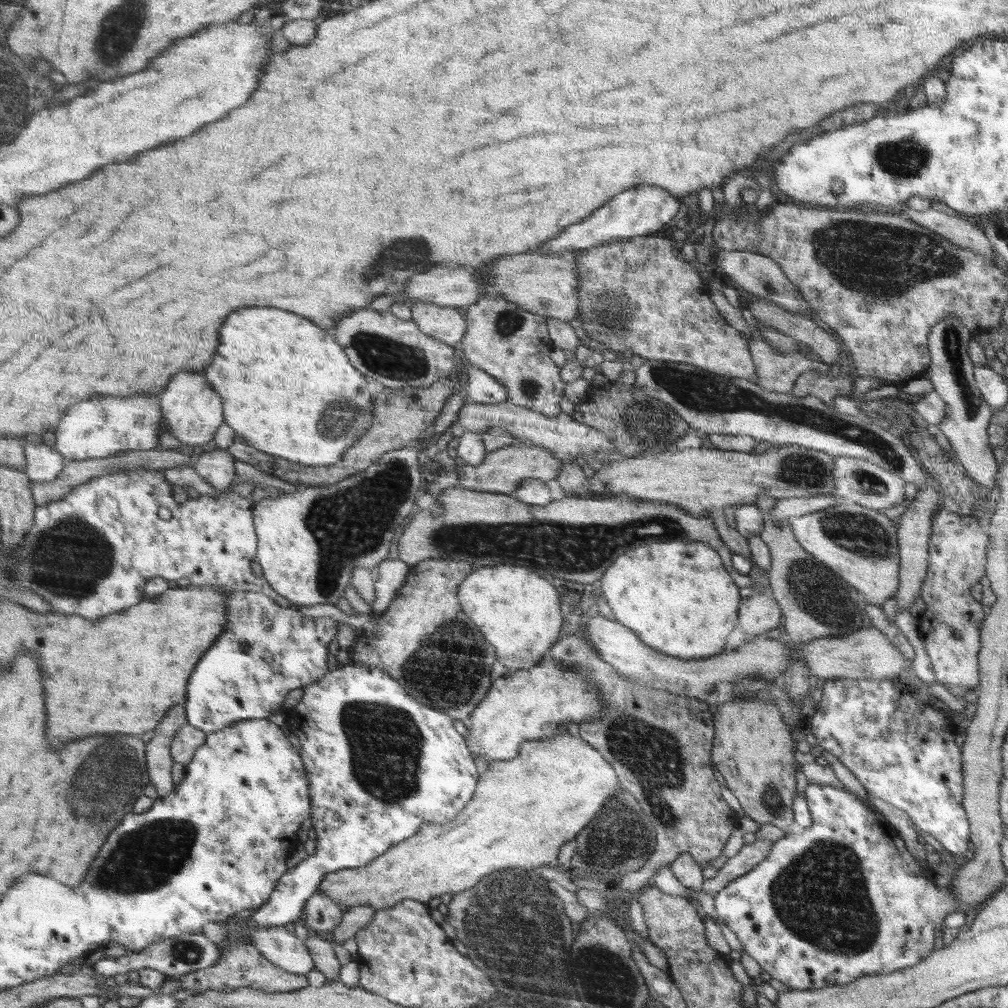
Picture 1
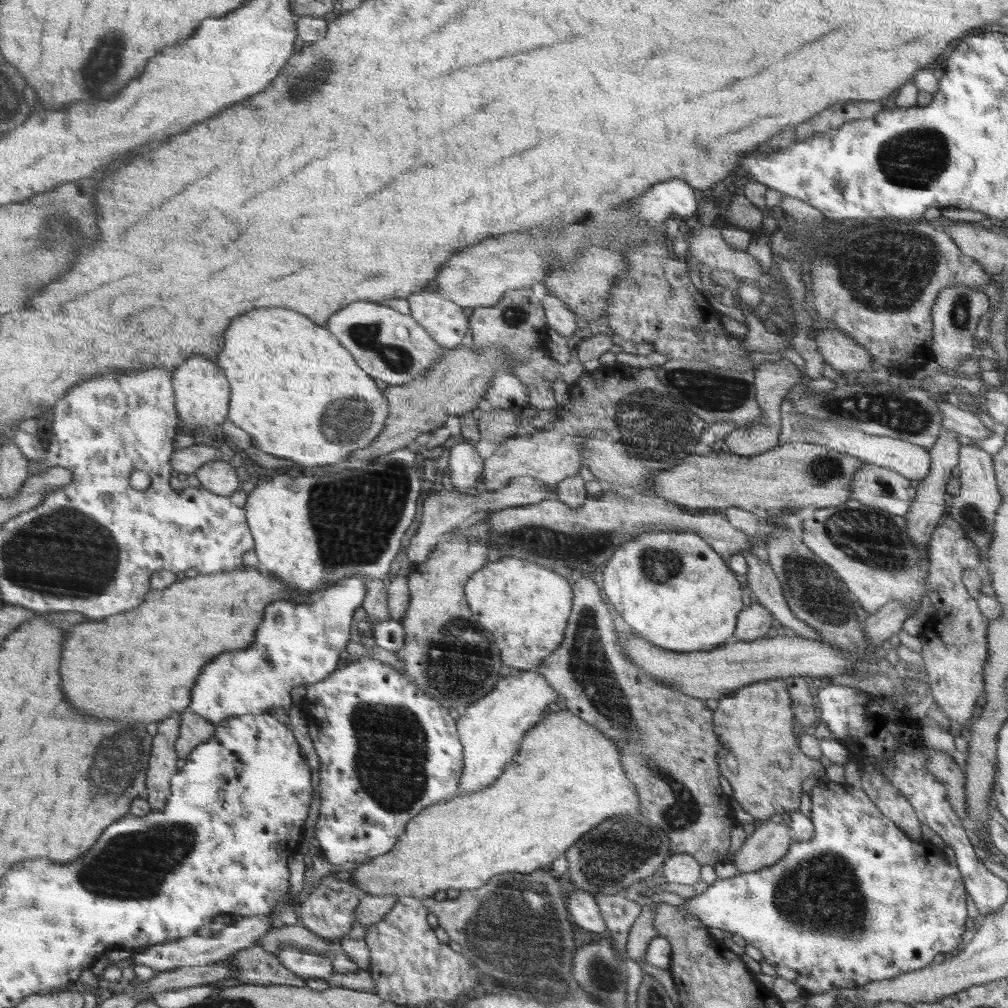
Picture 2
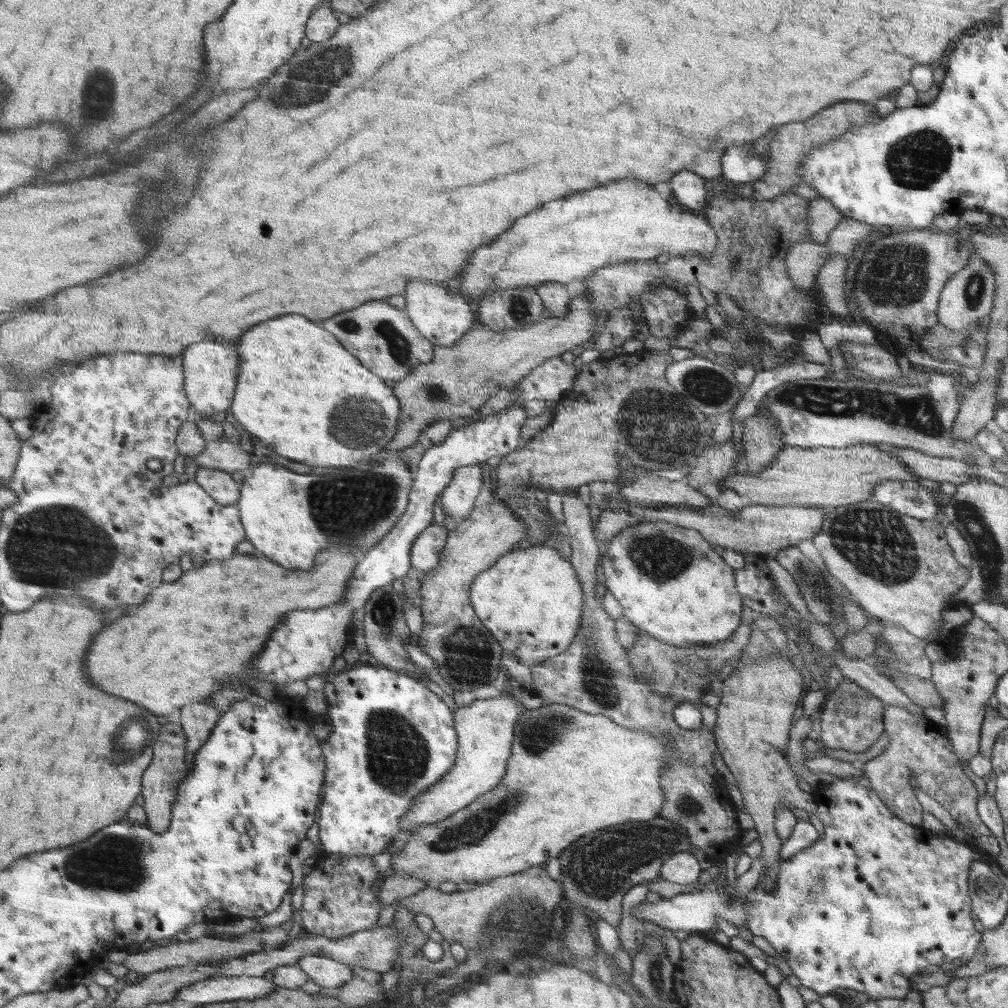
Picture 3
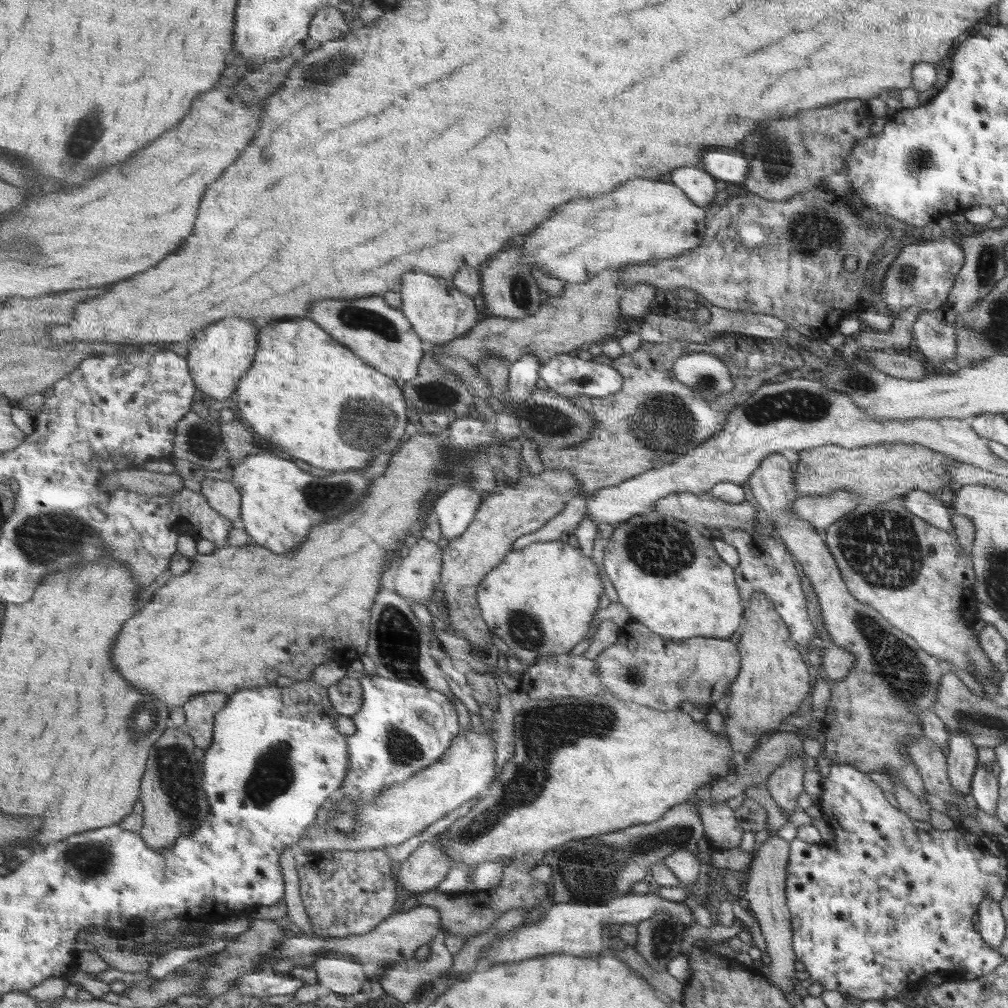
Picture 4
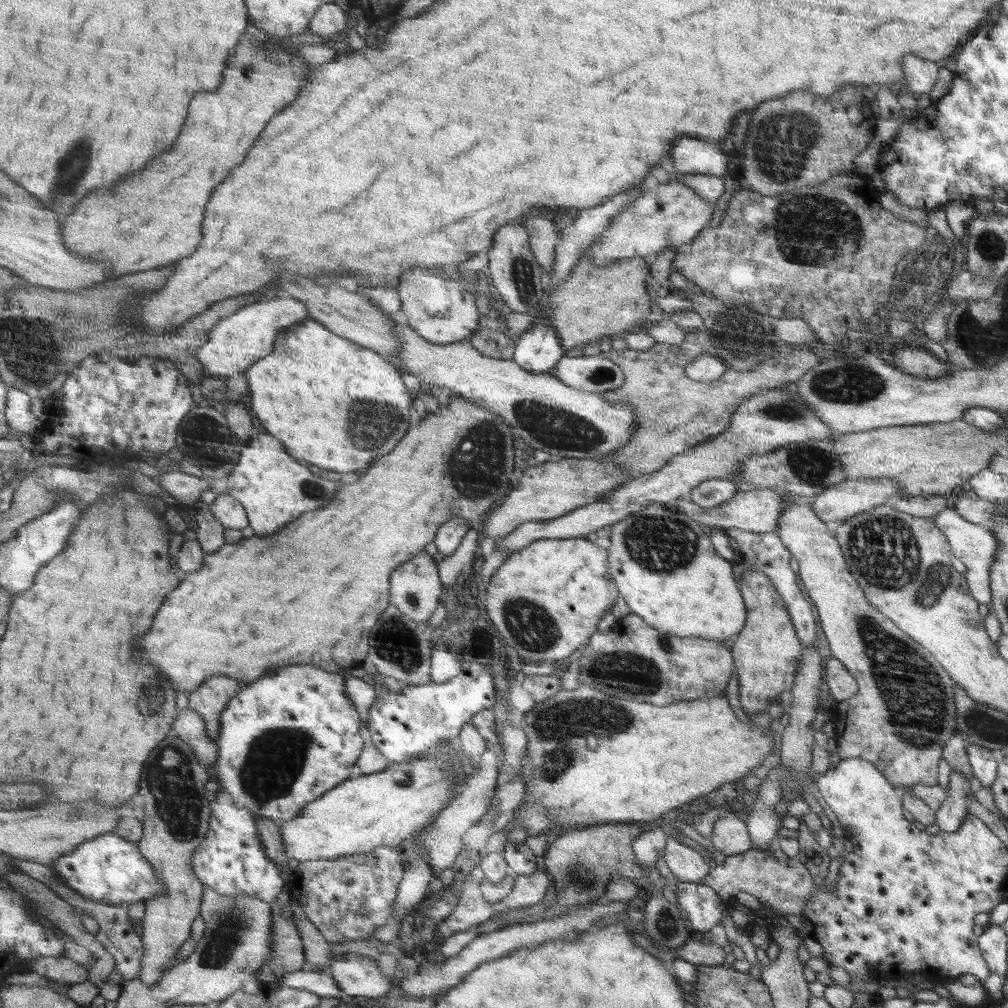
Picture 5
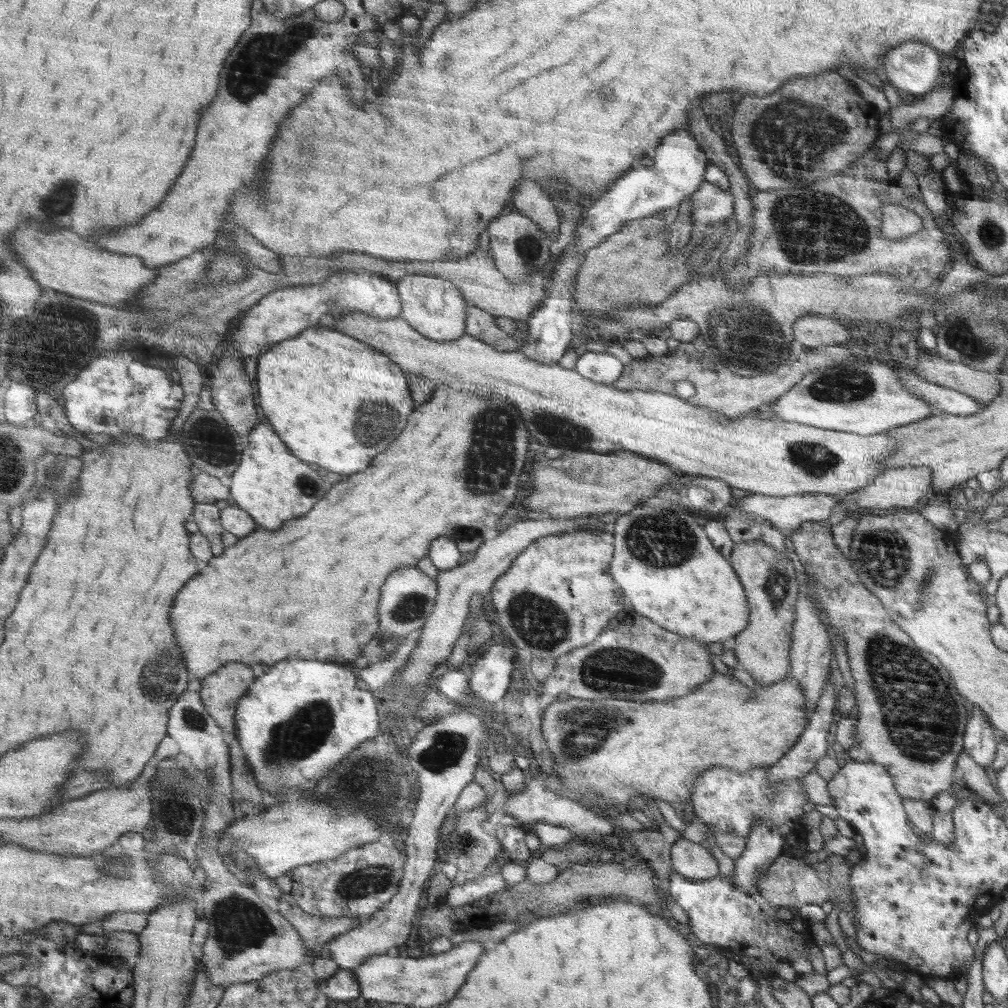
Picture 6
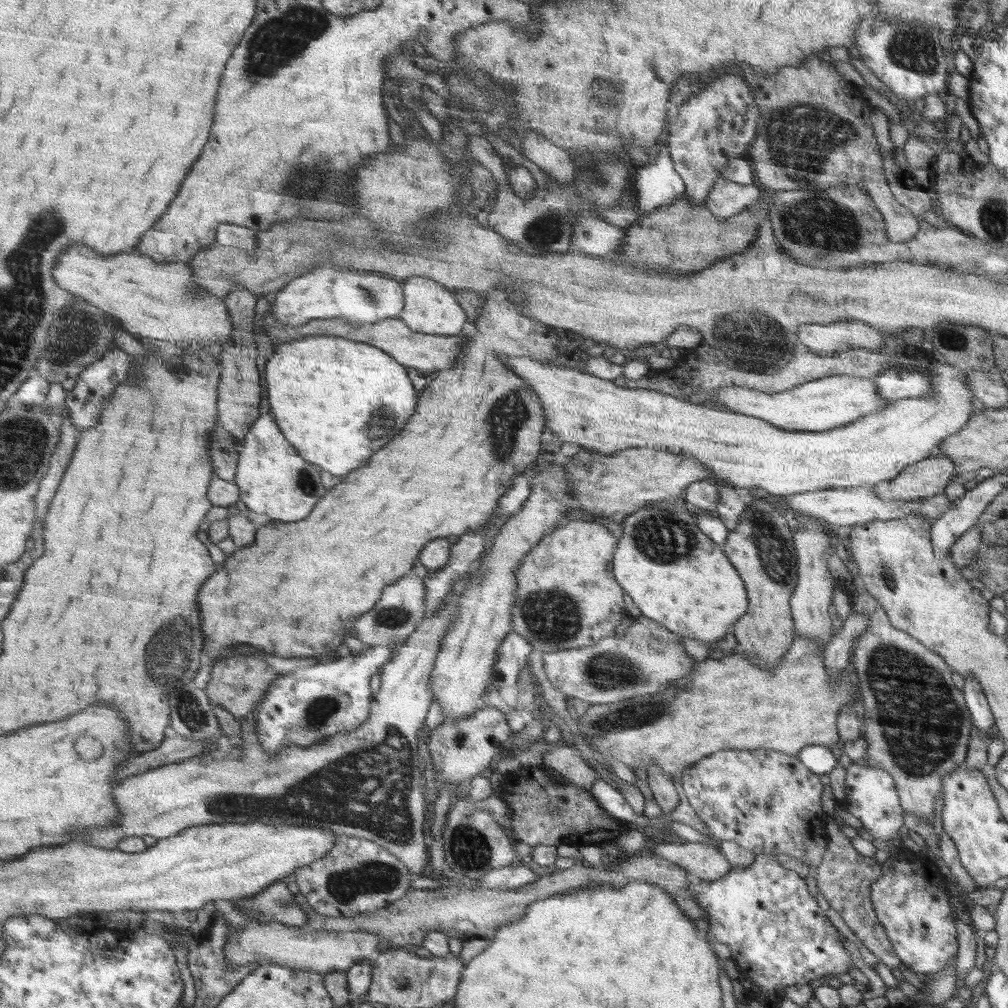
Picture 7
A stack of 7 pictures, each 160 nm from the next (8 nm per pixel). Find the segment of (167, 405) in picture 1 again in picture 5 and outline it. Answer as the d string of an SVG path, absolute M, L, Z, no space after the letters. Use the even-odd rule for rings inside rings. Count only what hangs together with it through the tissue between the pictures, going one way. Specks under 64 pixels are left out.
M274 298L268 302L246 306L214 328L210 342L197 351L199 360L214 378L226 376L228 379L233 375L242 374L257 360L272 352L274 338L277 338L280 332L308 318L309 311L306 305L292 298Z

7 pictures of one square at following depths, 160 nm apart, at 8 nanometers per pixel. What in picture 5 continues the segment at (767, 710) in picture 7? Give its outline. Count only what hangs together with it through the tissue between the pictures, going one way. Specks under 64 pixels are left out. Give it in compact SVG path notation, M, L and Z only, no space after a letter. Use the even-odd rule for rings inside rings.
M579 685L574 690L561 689L558 694L547 699L530 712L526 712L522 721L530 760L529 764L522 760L522 774L518 780L526 780L526 794L524 802L517 808L513 818L515 825L525 826L528 837L540 836L543 832L557 828L557 826L562 828L564 832L571 832L580 828L604 825L608 822L662 822L662 816L669 815L679 806L698 799L726 783L736 782L745 776L751 776L752 768L762 765L763 760L774 752L774 741L768 739L768 735L763 731L766 727L759 726L755 722L754 725L748 725L748 723L738 721L725 693L716 698L704 697L658 707L649 703L631 703L625 698L616 698L589 686Z

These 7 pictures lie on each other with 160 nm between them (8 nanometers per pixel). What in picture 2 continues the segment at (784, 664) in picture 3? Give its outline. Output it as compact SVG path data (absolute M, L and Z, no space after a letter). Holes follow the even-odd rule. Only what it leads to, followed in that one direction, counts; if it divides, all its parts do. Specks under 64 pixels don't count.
M784 682L748 685L720 698L714 710L714 728L721 741L718 764L732 785L732 798L755 819L765 822L780 819L785 812L798 811L800 784L810 774L824 776L826 768L815 758L804 756L792 734L794 716L790 712L792 697Z

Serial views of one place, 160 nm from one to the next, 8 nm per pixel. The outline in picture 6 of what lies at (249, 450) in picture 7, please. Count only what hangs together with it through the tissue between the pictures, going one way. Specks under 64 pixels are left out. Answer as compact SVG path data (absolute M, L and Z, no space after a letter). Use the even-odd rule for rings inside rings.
M263 421L247 436L249 443L243 452L239 469L230 478L232 497L249 515L257 521L258 527L278 530L290 518L306 514L330 488L322 482L316 470L306 462L300 462L288 452L288 445L274 434L272 426Z

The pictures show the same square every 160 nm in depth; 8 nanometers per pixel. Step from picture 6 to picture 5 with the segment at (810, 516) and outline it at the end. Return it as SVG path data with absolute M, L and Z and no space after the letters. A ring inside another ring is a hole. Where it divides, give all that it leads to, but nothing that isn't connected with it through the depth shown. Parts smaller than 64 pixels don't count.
M764 487L751 491L739 491L728 502L712 508L702 508L695 505L692 501L681 500L676 500L672 505L686 516L692 518L692 520L702 523L708 530L740 528L766 534L767 532L777 530L780 513L788 503L783 497L783 493Z

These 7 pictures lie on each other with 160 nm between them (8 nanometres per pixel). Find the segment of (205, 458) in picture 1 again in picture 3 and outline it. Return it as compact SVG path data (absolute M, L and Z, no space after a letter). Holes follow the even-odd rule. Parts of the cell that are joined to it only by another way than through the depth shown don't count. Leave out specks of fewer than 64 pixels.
M204 467L198 470L195 480L196 486L202 486L224 506L240 502L243 487L234 480L231 472Z

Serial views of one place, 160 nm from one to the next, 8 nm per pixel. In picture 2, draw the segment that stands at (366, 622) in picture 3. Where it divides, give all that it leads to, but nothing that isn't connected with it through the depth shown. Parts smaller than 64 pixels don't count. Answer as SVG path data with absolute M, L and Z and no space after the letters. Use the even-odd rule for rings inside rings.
M368 577L365 581L366 594L364 595L364 604L362 608L366 610L368 614L365 620L371 624L371 628L374 623L378 621L387 621L389 617L388 610L388 591L387 581L382 579Z

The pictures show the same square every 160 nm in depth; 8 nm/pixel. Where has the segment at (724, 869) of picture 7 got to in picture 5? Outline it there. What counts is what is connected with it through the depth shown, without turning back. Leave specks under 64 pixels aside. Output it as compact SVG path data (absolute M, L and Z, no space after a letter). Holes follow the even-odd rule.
M671 834L667 837L663 859L676 878L684 882L698 883L711 869L698 851L684 845Z

